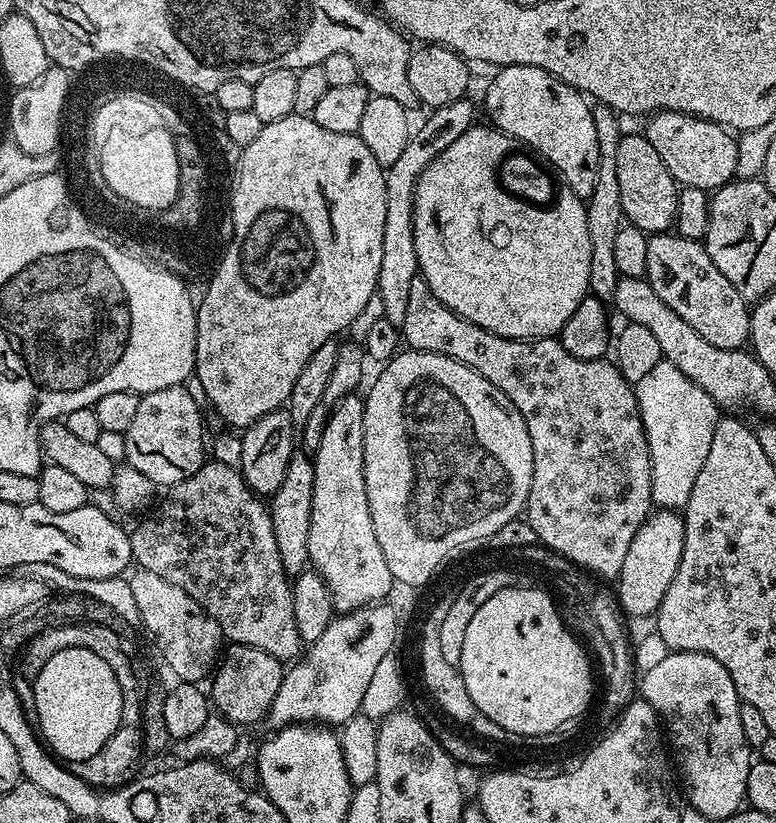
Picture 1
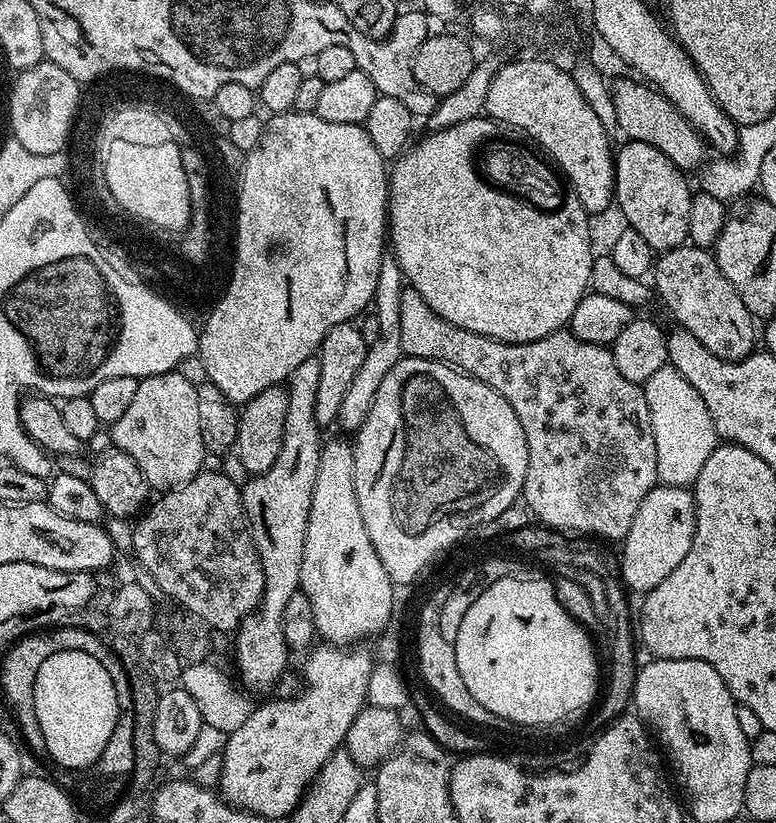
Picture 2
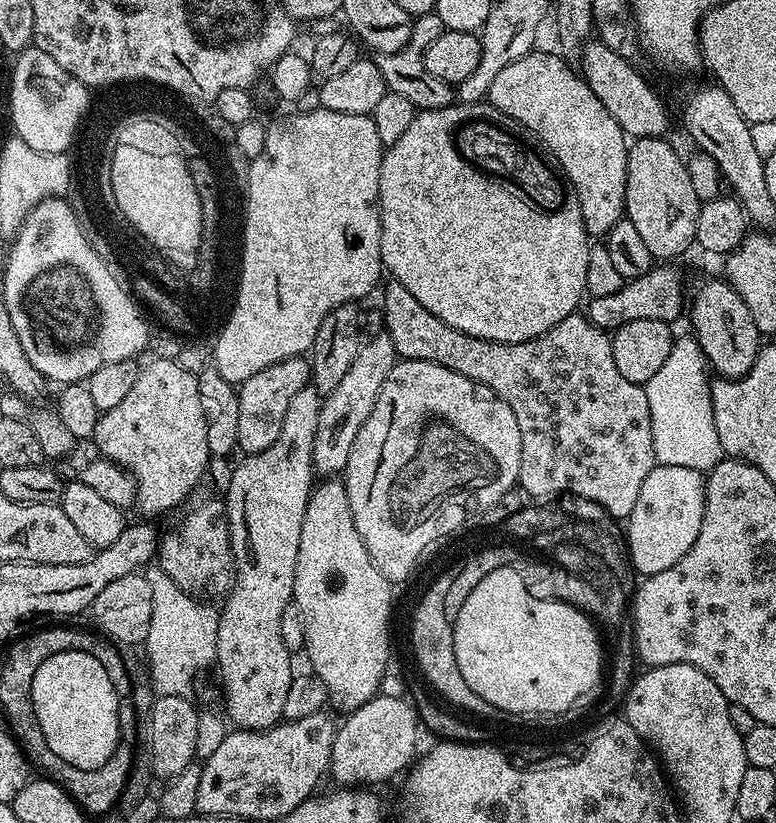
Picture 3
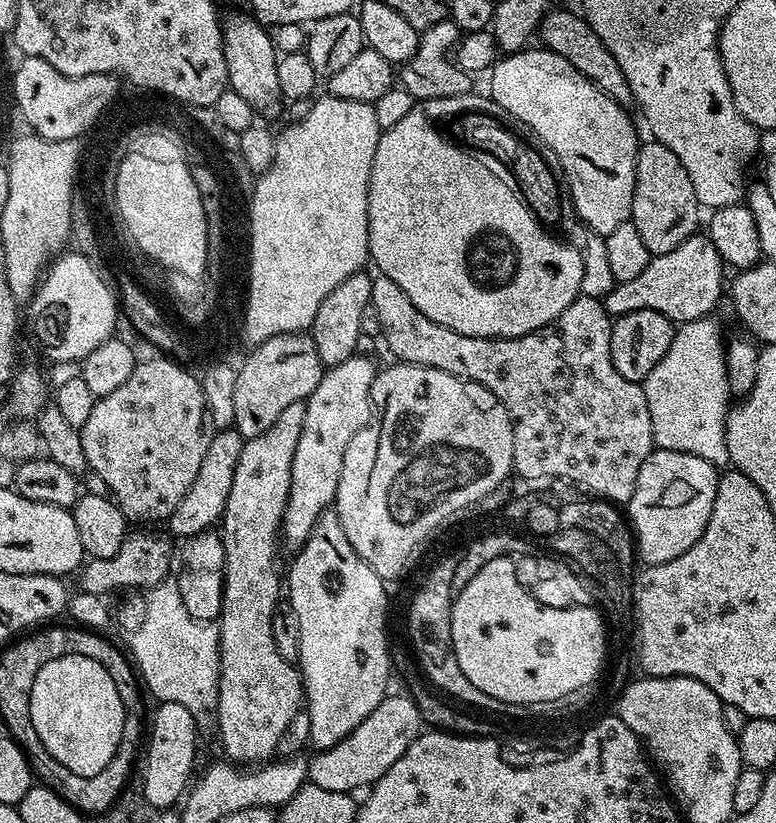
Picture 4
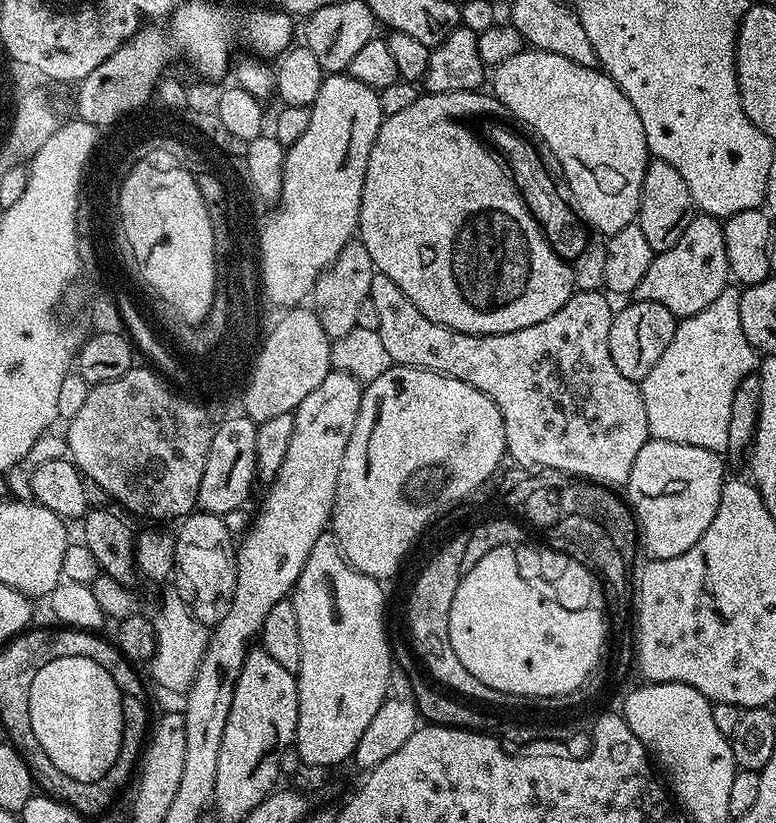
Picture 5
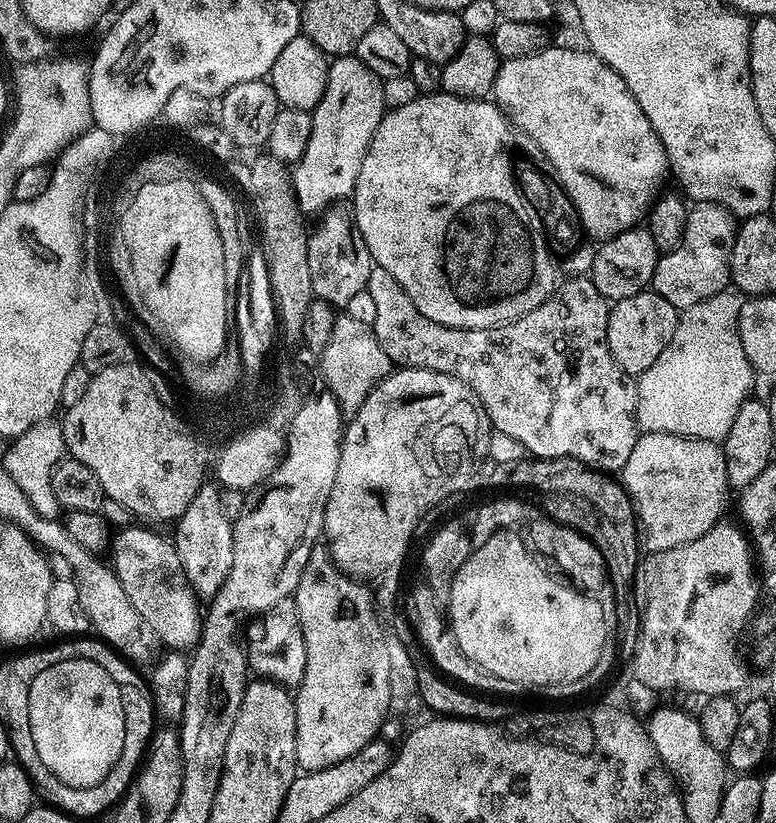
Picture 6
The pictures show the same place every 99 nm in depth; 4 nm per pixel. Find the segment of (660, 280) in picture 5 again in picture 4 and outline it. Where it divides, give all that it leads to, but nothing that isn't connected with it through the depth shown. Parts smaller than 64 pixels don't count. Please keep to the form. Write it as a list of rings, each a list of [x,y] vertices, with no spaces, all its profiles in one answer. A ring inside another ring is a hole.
[[[693,234],[690,238],[686,238],[686,242],[682,242],[682,246],[674,246],[674,250],[661,256],[652,256],[646,270],[642,270],[638,278],[630,278],[630,282],[617,282],[610,290],[610,294],[603,297],[604,308],[613,318],[625,316],[634,310],[658,310],[658,314],[662,314],[677,326],[701,320],[702,317],[715,313],[716,303],[720,300],[720,291],[723,288],[725,291],[726,288],[724,272],[726,273],[726,265],[720,259],[718,250],[714,250],[712,239],[706,234]]]

